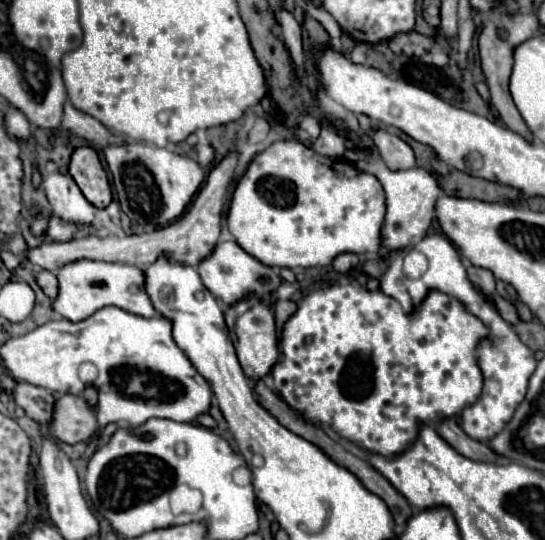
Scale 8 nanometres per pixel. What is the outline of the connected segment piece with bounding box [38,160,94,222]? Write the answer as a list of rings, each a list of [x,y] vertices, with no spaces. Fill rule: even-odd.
[[[52,160],[38,164],[38,170],[42,176],[42,188],[54,214],[64,216],[64,220],[94,222],[94,206],[88,204],[70,174],[62,174],[58,164]]]

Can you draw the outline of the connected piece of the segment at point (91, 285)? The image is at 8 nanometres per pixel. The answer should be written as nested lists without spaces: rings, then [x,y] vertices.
[[[82,258],[60,266],[56,270],[56,278],[58,278],[58,296],[52,300],[52,310],[70,322],[82,322],[90,318],[96,310],[106,306],[116,306],[142,318],[158,316],[152,304],[148,304],[148,296],[144,292],[144,272],[136,266]]]

